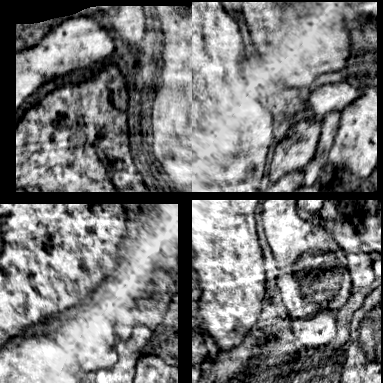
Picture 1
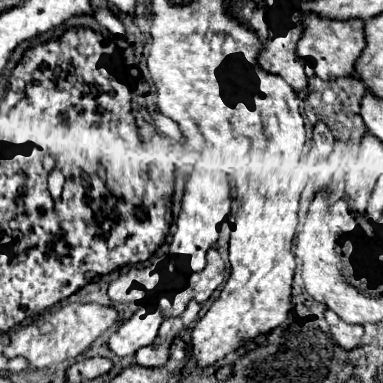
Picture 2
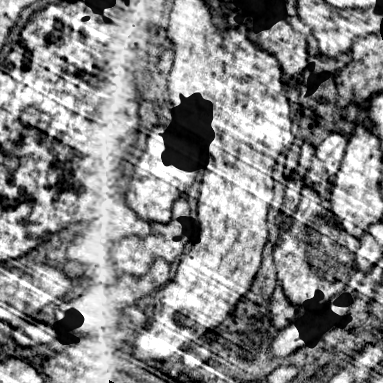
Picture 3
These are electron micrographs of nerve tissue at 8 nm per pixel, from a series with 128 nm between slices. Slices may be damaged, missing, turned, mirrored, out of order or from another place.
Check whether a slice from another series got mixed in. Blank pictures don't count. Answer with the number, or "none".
none

